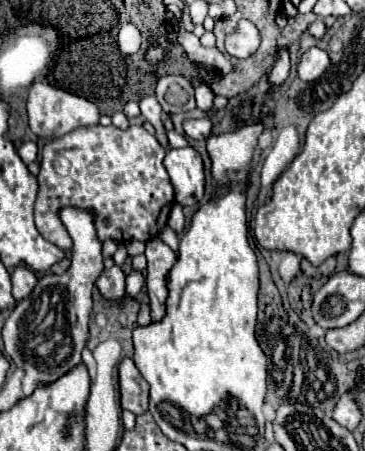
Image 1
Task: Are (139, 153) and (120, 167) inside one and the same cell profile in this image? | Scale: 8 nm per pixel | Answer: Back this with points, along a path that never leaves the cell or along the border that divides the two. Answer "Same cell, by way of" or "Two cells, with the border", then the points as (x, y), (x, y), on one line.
Same cell, by way of (128, 159)

